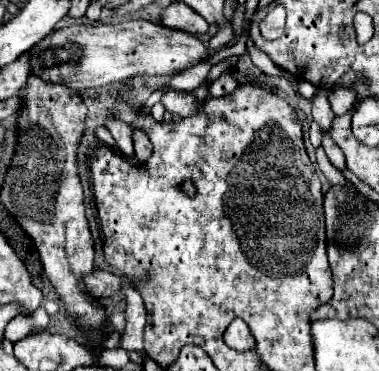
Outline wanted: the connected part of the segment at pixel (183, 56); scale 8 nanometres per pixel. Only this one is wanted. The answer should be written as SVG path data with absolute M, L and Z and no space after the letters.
M124 20L120 24L66 26L46 36L46 78L78 92L110 86L134 76L180 74L208 60L206 44L190 32L166 28L150 20Z

